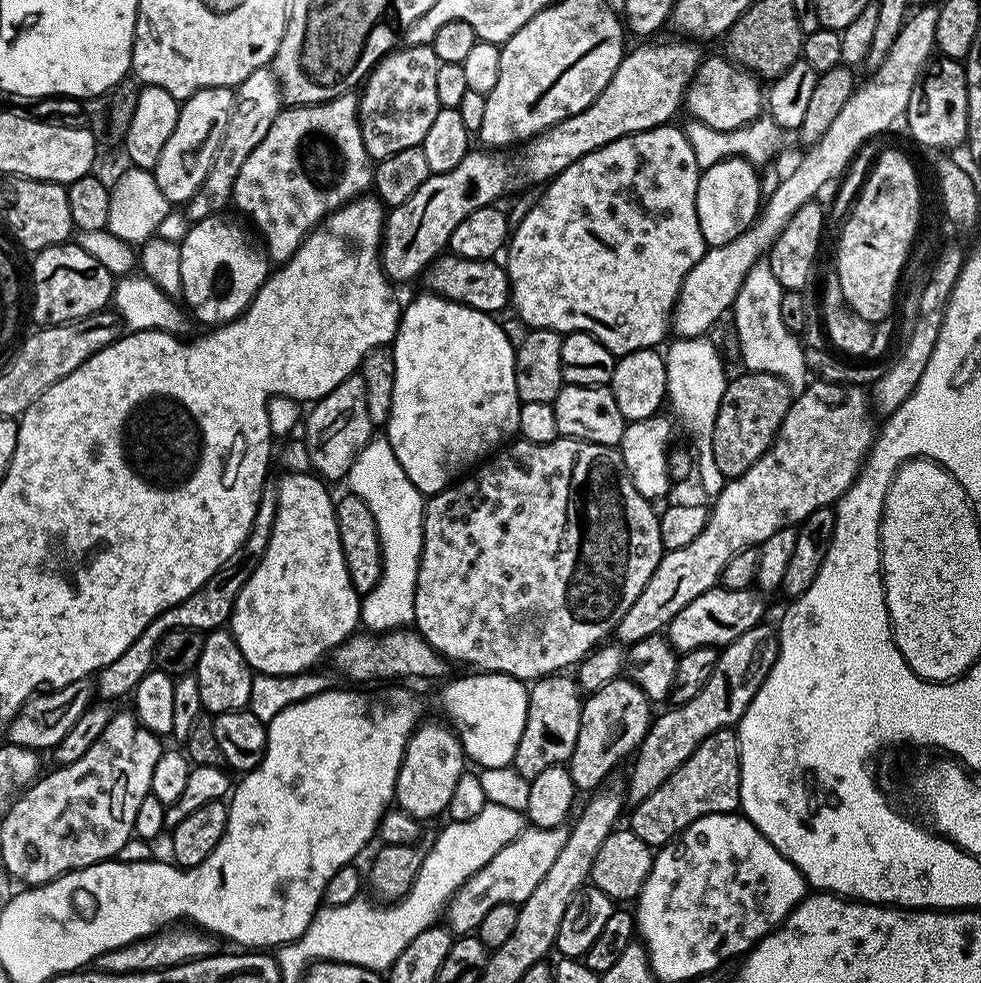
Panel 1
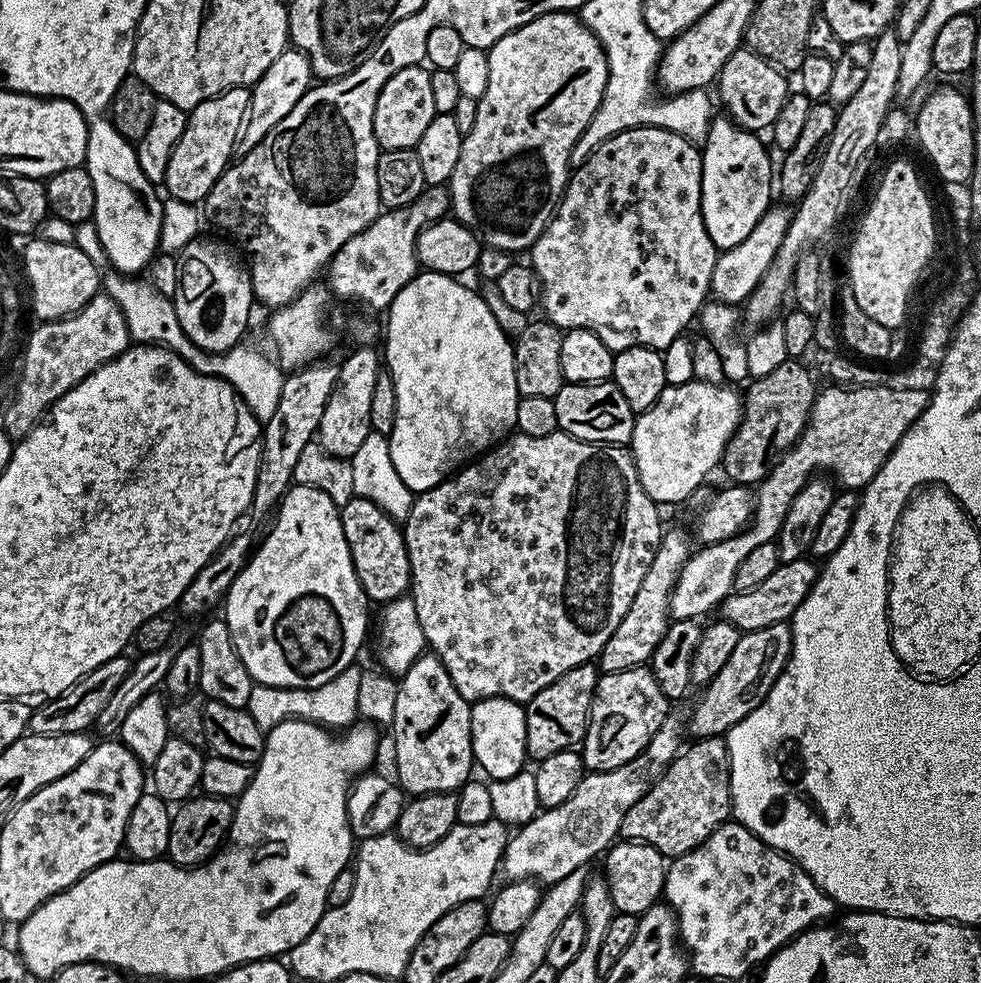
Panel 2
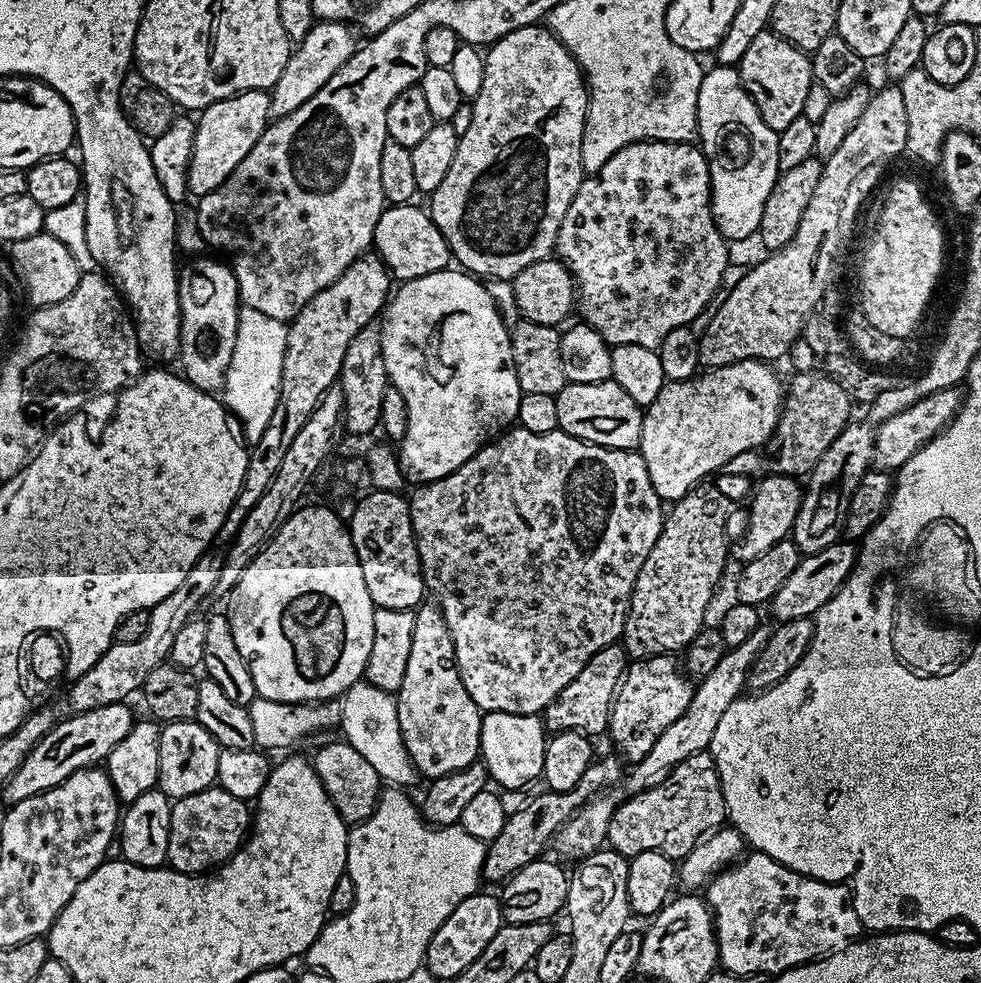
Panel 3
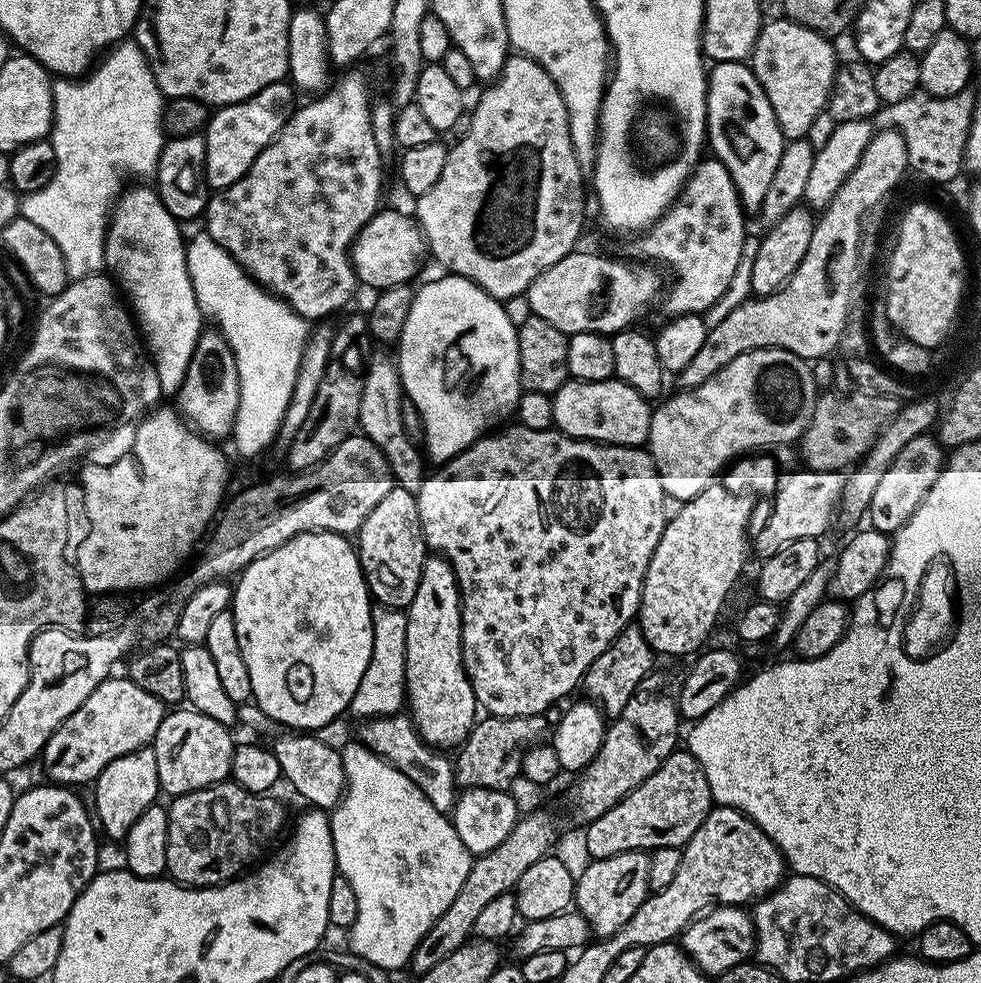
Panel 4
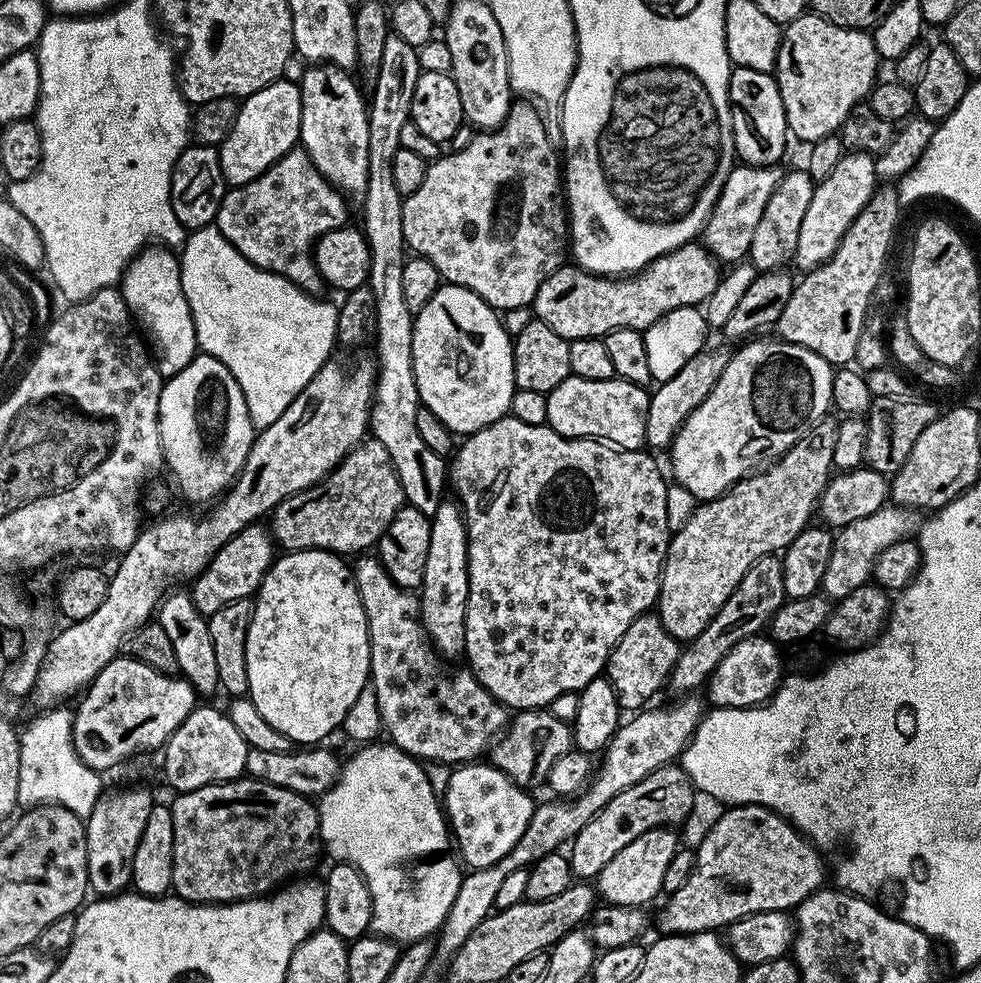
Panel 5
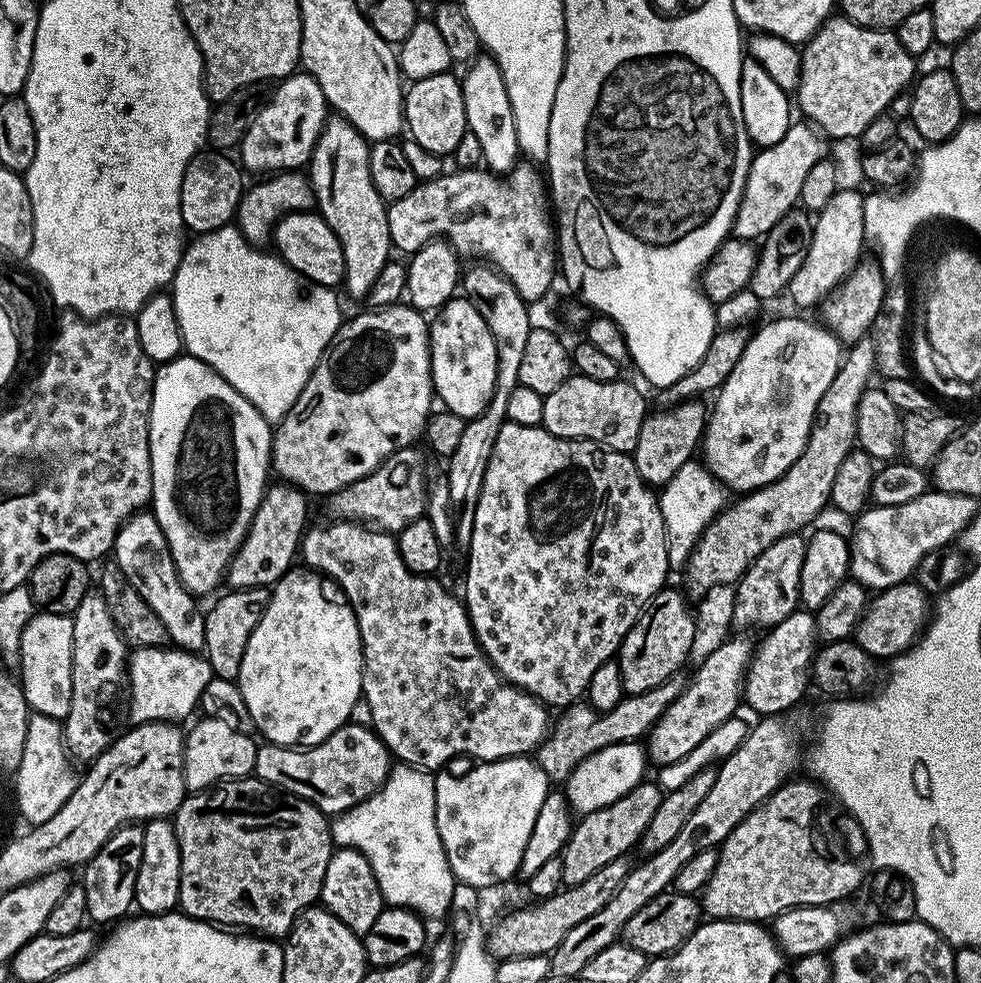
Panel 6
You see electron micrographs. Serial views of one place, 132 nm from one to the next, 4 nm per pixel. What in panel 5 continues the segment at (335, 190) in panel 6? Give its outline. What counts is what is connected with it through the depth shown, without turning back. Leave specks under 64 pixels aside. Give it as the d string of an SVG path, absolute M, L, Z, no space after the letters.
M312 64L298 80L302 98L299 147L317 170L345 194L363 194L370 170L370 126L366 96L345 69Z

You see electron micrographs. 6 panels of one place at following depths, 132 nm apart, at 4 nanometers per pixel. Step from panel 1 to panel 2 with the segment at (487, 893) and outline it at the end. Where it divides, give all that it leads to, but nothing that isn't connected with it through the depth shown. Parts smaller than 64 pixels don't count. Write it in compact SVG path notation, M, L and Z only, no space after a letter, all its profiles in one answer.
M669 711L660 729L634 759L614 770L588 772L566 802L545 808L529 824L519 825L511 833L504 851L503 875L505 872L508 880L534 880L544 886L557 884L566 874L574 874L574 870L588 866L596 855L607 853L620 836L626 810L660 781L662 773L681 751L683 736L686 736L685 713Z

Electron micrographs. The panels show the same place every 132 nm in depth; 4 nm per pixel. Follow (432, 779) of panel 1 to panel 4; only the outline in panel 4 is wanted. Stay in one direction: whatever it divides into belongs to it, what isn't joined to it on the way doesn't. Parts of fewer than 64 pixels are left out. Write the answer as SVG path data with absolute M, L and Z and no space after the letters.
M425 555L418 594L414 594L414 602L410 602L406 613L404 684L412 724L425 744L432 748L459 749L478 719L478 705L460 649L462 614L458 578L443 555Z

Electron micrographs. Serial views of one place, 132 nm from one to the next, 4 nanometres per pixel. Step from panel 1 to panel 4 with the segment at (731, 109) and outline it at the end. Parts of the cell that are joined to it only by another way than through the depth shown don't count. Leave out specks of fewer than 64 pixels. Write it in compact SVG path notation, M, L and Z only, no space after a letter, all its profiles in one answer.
M779 19L769 24L768 21L761 23L756 44L752 47L750 67L762 90L766 90L766 98L770 98L774 118L785 141L803 140L814 118L818 118L818 114L828 107L838 61L829 37L795 24L793 20Z

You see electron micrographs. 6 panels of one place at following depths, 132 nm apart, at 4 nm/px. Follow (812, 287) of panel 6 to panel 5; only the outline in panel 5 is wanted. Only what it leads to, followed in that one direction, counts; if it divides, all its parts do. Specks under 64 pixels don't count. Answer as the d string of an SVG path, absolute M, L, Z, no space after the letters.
M845 151L844 157L826 174L824 180L817 183L814 198L810 198L810 207L802 218L802 227L798 229L798 246L794 264L800 270L811 270L826 261L838 250L838 242L850 230L854 218L868 205L868 202L878 187L875 174L875 159L873 153L863 151Z

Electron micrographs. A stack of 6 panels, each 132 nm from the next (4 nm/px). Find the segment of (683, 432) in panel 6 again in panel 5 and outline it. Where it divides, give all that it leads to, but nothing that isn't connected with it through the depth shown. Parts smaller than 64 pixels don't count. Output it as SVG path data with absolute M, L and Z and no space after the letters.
M712 348L701 350L674 374L674 378L661 380L655 385L654 391L648 397L648 409L646 410L646 438L645 445L649 449L671 449L672 439L678 434L678 430L686 422L686 418L695 408L702 406L702 402L714 390L718 378L722 378L722 370L728 365L729 349Z

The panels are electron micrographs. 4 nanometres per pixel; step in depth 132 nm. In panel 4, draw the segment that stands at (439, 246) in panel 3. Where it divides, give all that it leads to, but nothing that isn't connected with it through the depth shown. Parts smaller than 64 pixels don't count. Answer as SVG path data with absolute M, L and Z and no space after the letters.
M377 211L376 215L362 226L352 243L352 269L356 271L356 279L361 285L375 290L396 287L414 281L416 271L420 268L424 256L426 260L426 245L420 225L411 215L404 212Z

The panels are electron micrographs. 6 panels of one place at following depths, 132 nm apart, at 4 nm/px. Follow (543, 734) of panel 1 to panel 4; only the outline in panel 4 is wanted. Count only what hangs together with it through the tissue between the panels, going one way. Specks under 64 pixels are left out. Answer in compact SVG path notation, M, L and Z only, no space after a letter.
M639 623L628 624L620 631L618 638L614 638L614 642L610 642L610 646L606 646L606 650L602 650L598 658L594 658L584 675L582 692L584 688L585 694L588 695L585 697L596 704L605 717L620 716L622 710L626 710L626 702L630 702L638 686L653 671L652 659L654 653L646 642Z

